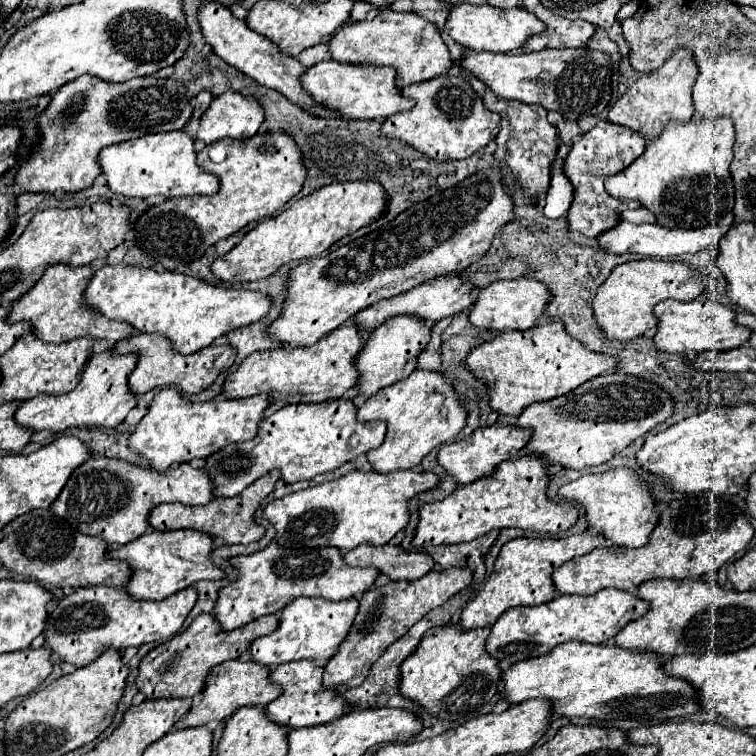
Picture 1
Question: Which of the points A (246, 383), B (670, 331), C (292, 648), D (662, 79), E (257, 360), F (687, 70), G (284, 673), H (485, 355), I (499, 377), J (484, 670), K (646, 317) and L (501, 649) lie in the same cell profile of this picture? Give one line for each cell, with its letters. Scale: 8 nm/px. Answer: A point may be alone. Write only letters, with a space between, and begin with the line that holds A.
A E
B
C
D F
G
H I
J
K
L

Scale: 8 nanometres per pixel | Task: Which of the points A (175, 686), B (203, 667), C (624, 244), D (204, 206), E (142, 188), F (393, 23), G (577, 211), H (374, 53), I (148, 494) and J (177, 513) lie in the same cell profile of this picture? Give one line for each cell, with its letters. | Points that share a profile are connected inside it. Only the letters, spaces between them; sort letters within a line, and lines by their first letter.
A B
C
D
E
F H
G
I
J

